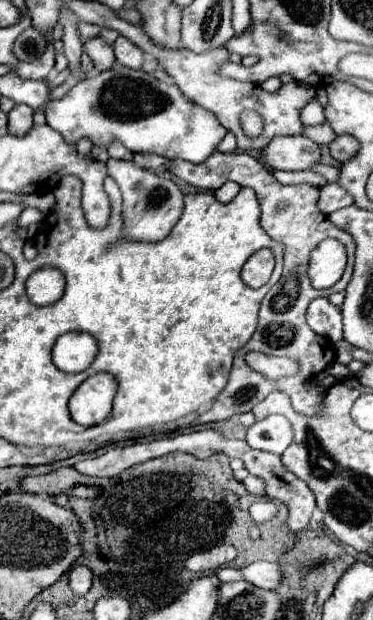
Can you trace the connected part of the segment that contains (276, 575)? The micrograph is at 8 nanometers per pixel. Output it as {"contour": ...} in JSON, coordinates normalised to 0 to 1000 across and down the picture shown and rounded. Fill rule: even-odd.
{"contour":[[[678,906],[646,919],[657,932],[710,952],[737,952],[753,942],[753,916],[737,906]]]}

